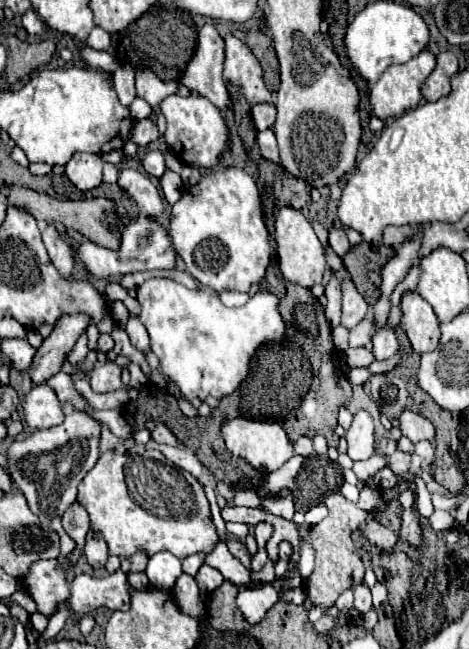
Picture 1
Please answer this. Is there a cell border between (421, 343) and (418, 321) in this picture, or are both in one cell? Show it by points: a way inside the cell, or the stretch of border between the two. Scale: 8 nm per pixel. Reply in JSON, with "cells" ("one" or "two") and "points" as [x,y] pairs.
{"cells":"one","points":[[421,333]]}

